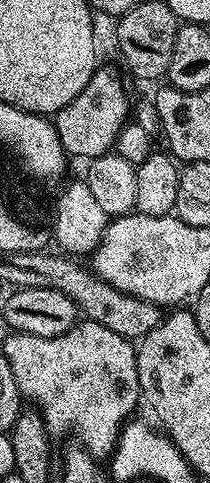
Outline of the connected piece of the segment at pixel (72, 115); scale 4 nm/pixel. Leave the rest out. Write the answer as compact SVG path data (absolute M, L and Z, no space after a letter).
M104 66L97 67L96 72L86 82L86 90L74 98L62 110L54 113L54 123L58 130L58 138L62 142L65 152L69 157L104 156L116 147L116 139L124 125L130 120L130 96L124 89L124 84Z

